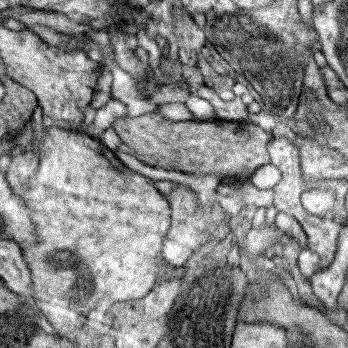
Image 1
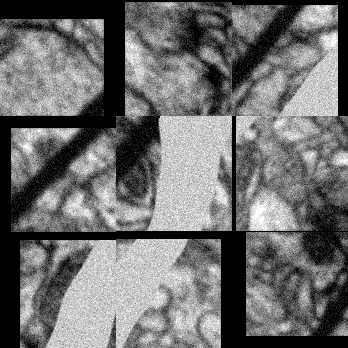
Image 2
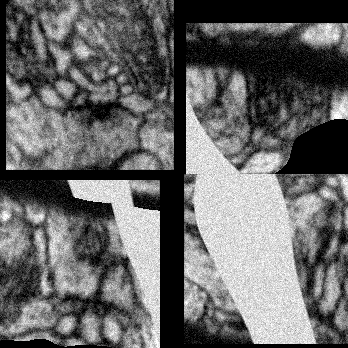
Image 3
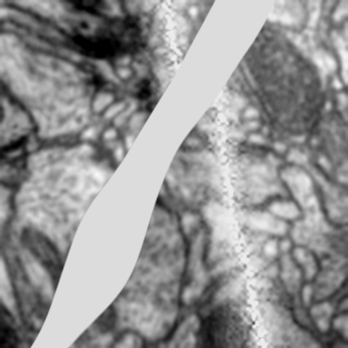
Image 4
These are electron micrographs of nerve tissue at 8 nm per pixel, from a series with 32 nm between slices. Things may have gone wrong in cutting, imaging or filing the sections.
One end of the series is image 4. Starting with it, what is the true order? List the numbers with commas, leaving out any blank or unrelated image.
4, 1, 3, 2

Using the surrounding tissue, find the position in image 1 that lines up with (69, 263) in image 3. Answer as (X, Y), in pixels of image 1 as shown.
(59, 312)

